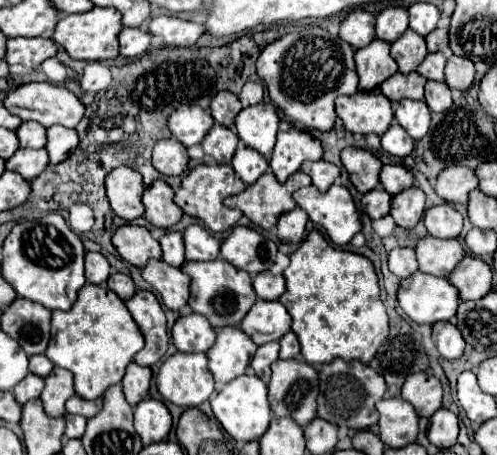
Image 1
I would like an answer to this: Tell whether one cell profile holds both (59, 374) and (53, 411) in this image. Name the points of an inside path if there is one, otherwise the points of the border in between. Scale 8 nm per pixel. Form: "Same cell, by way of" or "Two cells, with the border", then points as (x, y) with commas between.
Same cell, by way of (60, 393)

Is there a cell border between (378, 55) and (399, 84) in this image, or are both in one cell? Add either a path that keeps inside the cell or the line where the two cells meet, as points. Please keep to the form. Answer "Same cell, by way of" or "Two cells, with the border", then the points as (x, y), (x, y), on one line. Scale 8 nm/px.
Two cells, with the border (378, 89), (379, 86), (382, 83), (384, 83), (384, 81), (386, 81), (386, 79), (393, 77), (397, 72), (399, 72)

